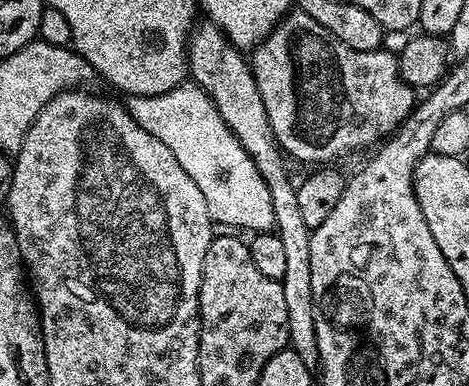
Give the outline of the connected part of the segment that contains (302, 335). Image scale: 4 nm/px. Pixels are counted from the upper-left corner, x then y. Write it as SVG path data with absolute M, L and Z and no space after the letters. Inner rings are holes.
M198 23L190 34L188 73L193 84L200 86L212 99L224 123L236 135L236 139L253 161L257 176L262 176L262 181L266 184L264 193L266 197L270 196L268 205L274 212L273 228L286 253L286 269L281 282L284 303L288 306L289 348L294 349L300 359L304 359L310 370L317 370L319 363L316 347L316 310L312 299L312 230L305 226L304 218L300 216L300 206L296 204L298 190L295 182L290 182L290 177L286 174L288 161L279 149L278 141L268 123L268 111L264 111L264 99L260 99L260 91L254 82L254 72L250 70L250 62L244 56L243 50L236 49L217 25Z

